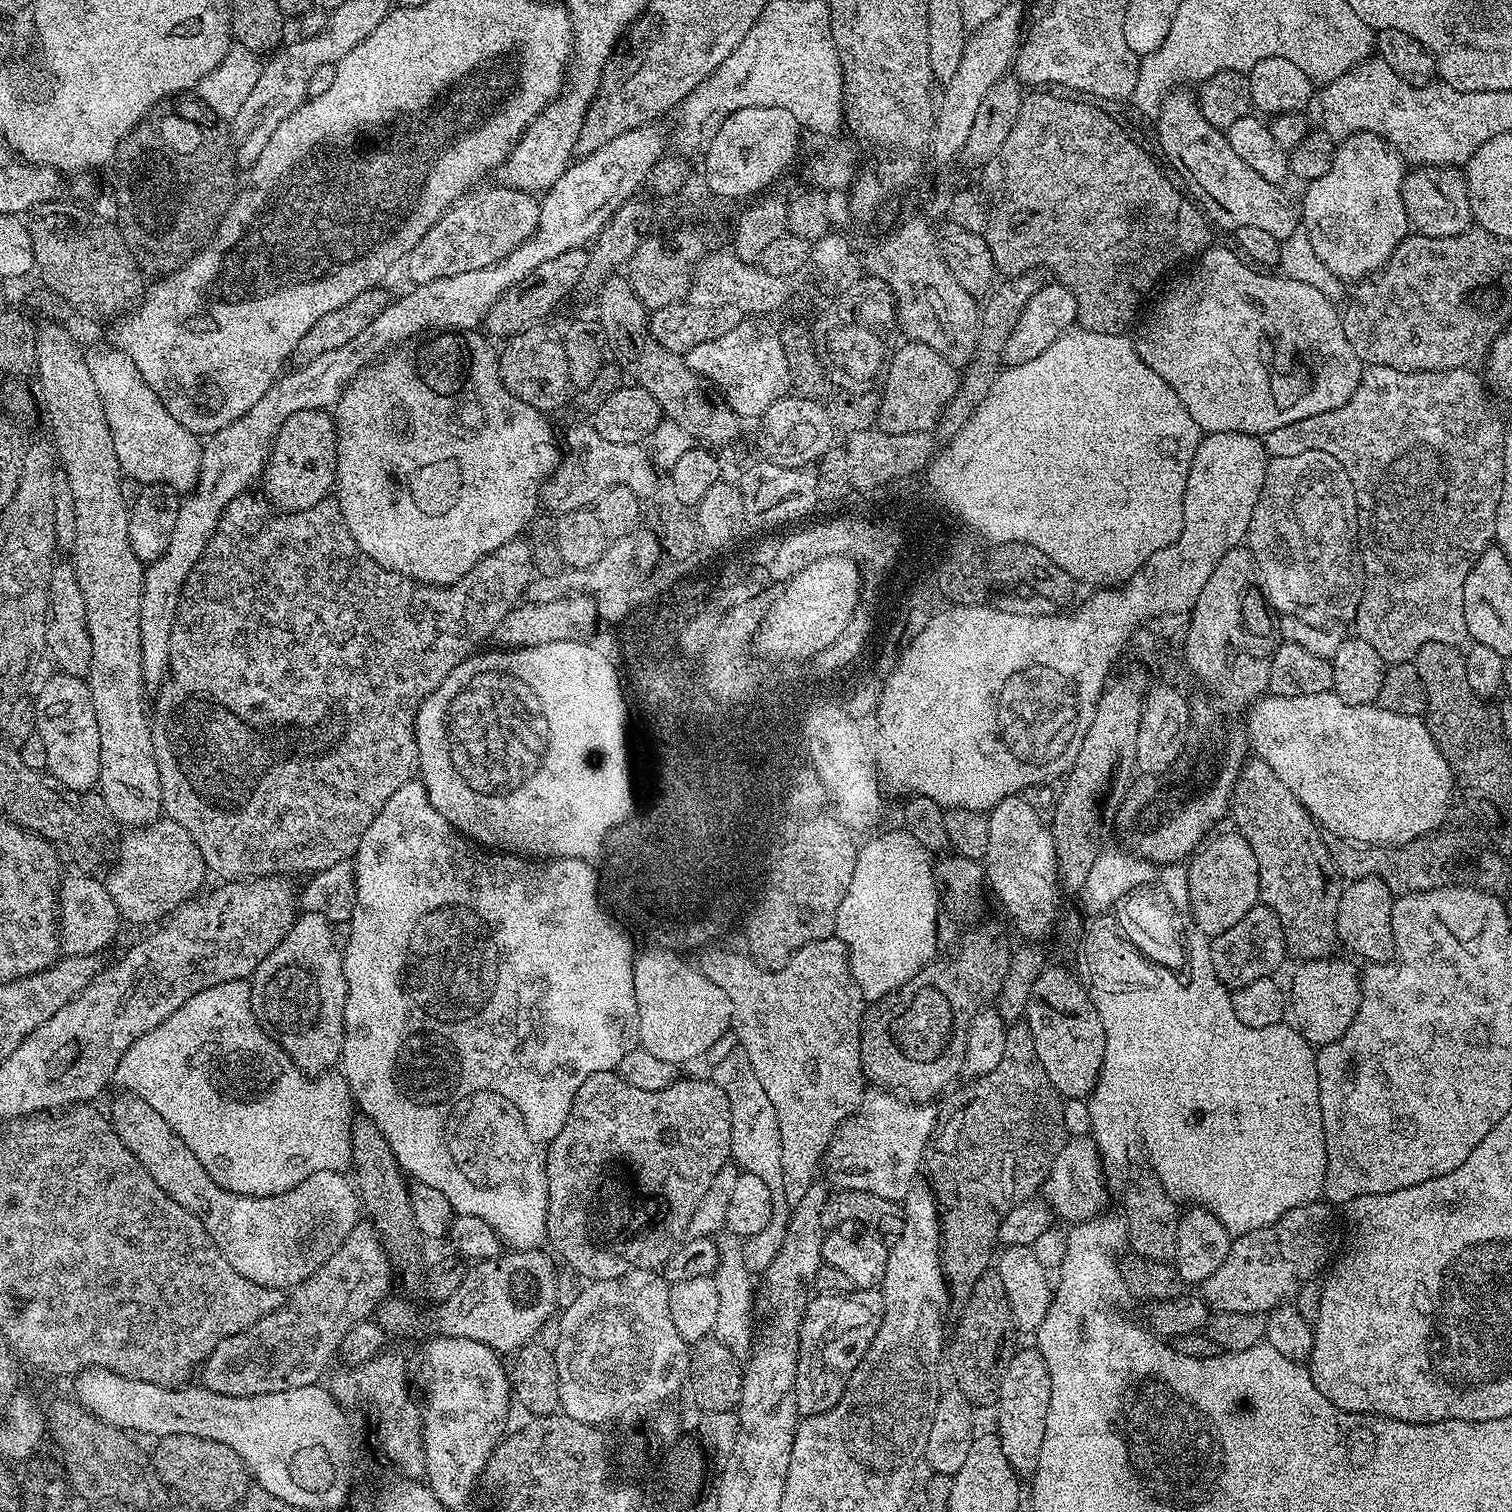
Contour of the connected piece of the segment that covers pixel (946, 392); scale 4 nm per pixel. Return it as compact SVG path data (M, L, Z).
M901 343L901 348L891 353L879 393L880 409L876 419L879 431L890 434L914 434L928 432L937 427L944 415L944 407L954 398L958 387L958 372L946 358L942 358L930 346Z

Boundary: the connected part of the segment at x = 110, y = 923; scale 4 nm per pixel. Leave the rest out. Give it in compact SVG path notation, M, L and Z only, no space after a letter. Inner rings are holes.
M80 874L63 881L58 889L58 919L60 922L60 950L64 956L96 956L116 936L122 925L118 906L110 898L110 890L103 879Z

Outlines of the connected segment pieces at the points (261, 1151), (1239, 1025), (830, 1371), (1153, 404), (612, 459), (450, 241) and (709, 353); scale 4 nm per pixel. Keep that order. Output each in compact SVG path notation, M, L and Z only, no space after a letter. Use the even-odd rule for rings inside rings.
M235 980L222 982L222 986L210 986L210 990L194 994L194 998L178 1006L178 1010L174 1010L174 1014L170 1014L170 1018L166 1018L162 1026L154 1026L154 1030L142 1034L142 1038L138 1038L138 1042L134 1042L134 1046L130 1046L126 1054L122 1054L114 1080L117 1085L120 1083L124 1087L121 1089L125 1093L137 1096L153 1110L158 1110L162 1118L166 1118L166 1122L175 1130L178 1138L182 1138L182 1142L190 1146L194 1158L198 1158L198 1162L206 1166L206 1174L210 1174L210 1178L214 1178L218 1186L243 1196L273 1196L288 1192L294 1186L298 1186L298 1182L306 1182L306 1178L310 1178L310 1174L318 1174L318 1170L347 1173L352 1168L354 1101L352 1091L348 1088L348 1081L339 1071L329 1070L315 1078L304 1075L304 1071L288 1057L281 1044L269 1038L268 1033L260 1027L256 1015L252 1013L251 993L248 980Z
M1196 938L1196 940L1198 940L1198 946L1196 946L1196 958L1193 961L1194 970L1192 970L1192 974L1180 974L1182 976L1182 988L1184 988L1184 992L1180 996L1180 1002L1110 1002L1110 996L1108 996L1106 990L1100 990L1100 994L1096 994L1098 990L1096 990L1094 982L1086 982L1088 996L1092 999L1094 1006L1098 1010L1098 1018L1102 1018L1102 1026L1106 1034L1106 1050L1102 1058L1100 1077L1096 1083L1096 1089L1093 1090L1092 1095L1087 1097L1086 1100L1090 1110L1090 1122L1092 1123L1090 1135L1096 1141L1105 1169L1124 1168L1128 1164L1128 1156L1144 1155L1148 1159L1149 1166L1153 1168L1151 1171L1154 1173L1155 1179L1160 1181L1160 1185L1166 1190L1168 1196L1177 1202L1185 1200L1185 1205L1199 1206L1206 1209L1207 1212L1212 1212L1218 1218L1218 1222L1222 1222L1222 1226L1226 1226L1229 1234L1233 1237L1238 1237L1250 1230L1258 1230L1278 1222L1278 1218L1282 1218L1282 1214L1294 1210L1294 1206L1306 1206L1310 1202L1321 1199L1324 1190L1324 1179L1326 1178L1326 1134L1322 1130L1322 1106L1318 1098L1318 1066L1316 1065L1316 1052L1313 1045L1308 1044L1306 1038L1300 1035L1291 1023L1281 1022L1271 1024L1269 1028L1255 1028L1254 1026L1246 1026L1240 1021L1232 1005L1229 989L1225 988L1224 983L1214 974L1214 966L1210 962L1210 954L1206 947L1206 938Z
M876 1288L858 1290L858 1302L844 1302L836 1312L832 1324L836 1332L800 1332L800 1346L797 1350L796 1411L801 1417L817 1416L834 1406L842 1398L848 1380L868 1353L878 1326L882 1326L884 1293ZM848 1324L862 1324L862 1332L842 1332Z
M1073 326L1054 338L1038 358L1022 362L1022 366L1005 367L997 375L994 386L990 386L963 435L956 438L956 443L944 456L936 454L939 463L932 472L932 485L945 504L967 517L988 536L996 537L996 540L1032 541L1048 552L1058 566L1062 566L1062 570L1076 581L1096 584L1092 586L1116 586L1129 580L1144 565L1146 558L1150 558L1150 554L1158 554L1158 550L1170 546L1178 534L1182 534L1182 498L1186 494L1190 462L1194 460L1201 439L1200 428L1194 418L1190 418L1186 406L1182 406L1178 394L1174 394L1174 390L1170 390L1170 386L1166 386L1166 382L1162 382L1146 362L1142 362L1135 343L1127 335L1098 334L1094 330Z
M588 422L570 429L562 436L562 444L564 449L560 465L540 490L540 504L548 507L552 514L592 508L598 497L614 486L626 486L626 490L634 490L634 494L641 498L655 494L658 469L644 444L609 442L607 438L602 438L602 434L595 432Z
M500 187L465 195L447 212L443 212L438 222L434 222L434 226L426 230L426 234L422 234L418 246L414 246L414 250L410 250L406 257L408 276L413 285L490 266L506 258L506 254L510 254L512 250L518 250L518 246L522 246L534 235L538 226L540 200L531 192Z
M741 319L740 324L722 338L694 346L694 350L686 354L686 359L688 368L694 374L698 374L717 393L724 392L720 393L724 403L729 404L737 416L758 418L766 410L770 410L770 406L774 406L778 398L789 395L792 383L786 350L782 350L779 335L760 324L751 324L748 320L751 319Z

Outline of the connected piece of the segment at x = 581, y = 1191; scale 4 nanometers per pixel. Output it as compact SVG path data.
M615 1071L599 1072L590 1078L586 1078L586 1082L582 1082L582 1086L578 1086L578 1094L574 1094L574 1102L570 1106L570 1114L566 1114L566 1126L562 1126L562 1130L558 1130L558 1138L554 1138L554 1142L550 1146L550 1150L546 1154L546 1182L548 1183L548 1213L546 1214L546 1240L550 1245L551 1251L555 1253L561 1261L565 1260L574 1271L580 1276L585 1276L585 1281L605 1280L606 1278L622 1278L622 1274L630 1274L630 1270L660 1270L667 1264L673 1252L680 1247L685 1239L688 1231L688 1223L690 1222L690 1214L694 1214L694 1206L698 1206L698 1202L702 1202L702 1194L706 1194L710 1182L714 1179L714 1174L718 1174L718 1170L722 1170L722 1166L729 1163L732 1155L732 1138L730 1136L730 1125L728 1125L728 1099L726 1094L722 1094L722 1090L718 1090L718 1086L713 1084L711 1079L696 1080L692 1084L692 1100L676 1100L680 1096L679 1087L664 1088L661 1092L651 1092L650 1090L638 1090L638 1086L630 1086Z

